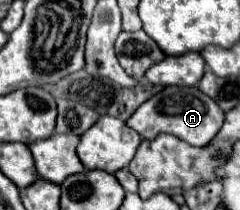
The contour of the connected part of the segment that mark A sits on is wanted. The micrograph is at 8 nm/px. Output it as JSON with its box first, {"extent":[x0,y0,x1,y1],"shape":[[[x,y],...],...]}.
{"extent":[128,87,224,147],"shape":[[[164,87],[160,93],[148,99],[148,103],[142,103],[136,113],[128,119],[128,125],[142,137],[142,139],[156,139],[160,133],[174,135],[182,141],[186,141],[192,147],[204,147],[208,145],[214,135],[220,131],[224,123],[224,111],[208,99],[198,87]]]}

